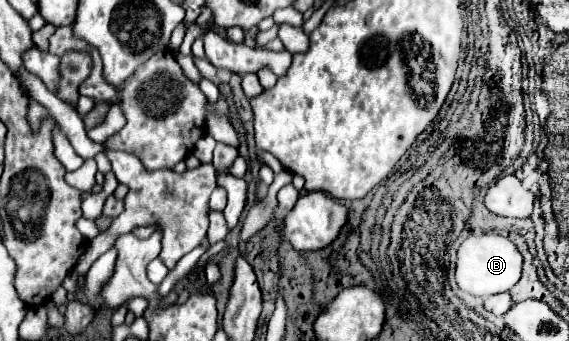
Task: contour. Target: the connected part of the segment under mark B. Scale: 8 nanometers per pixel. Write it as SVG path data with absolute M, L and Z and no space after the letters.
M488 232L488 234L472 234L468 236L456 254L456 284L460 290L472 294L472 296L492 296L498 292L508 292L522 276L522 256L516 250L516 246L500 234Z

